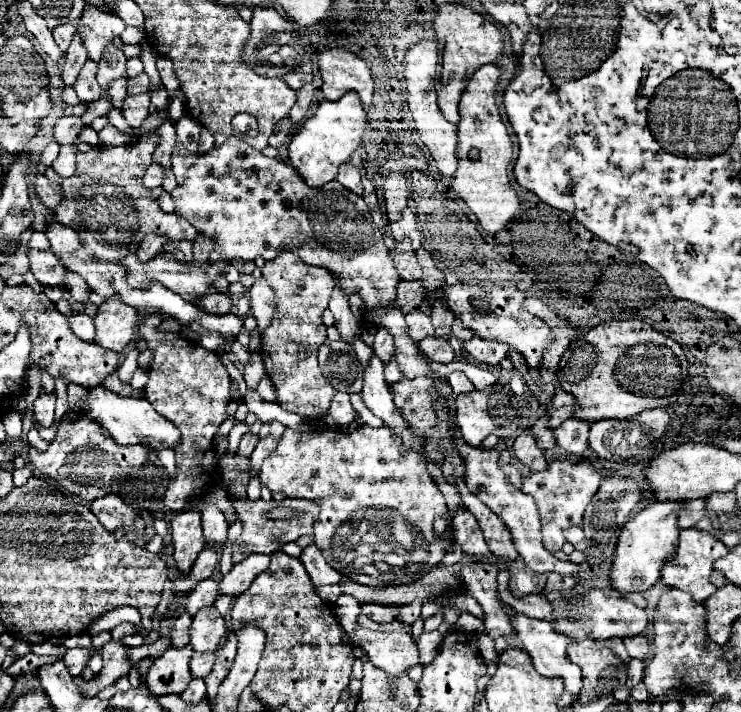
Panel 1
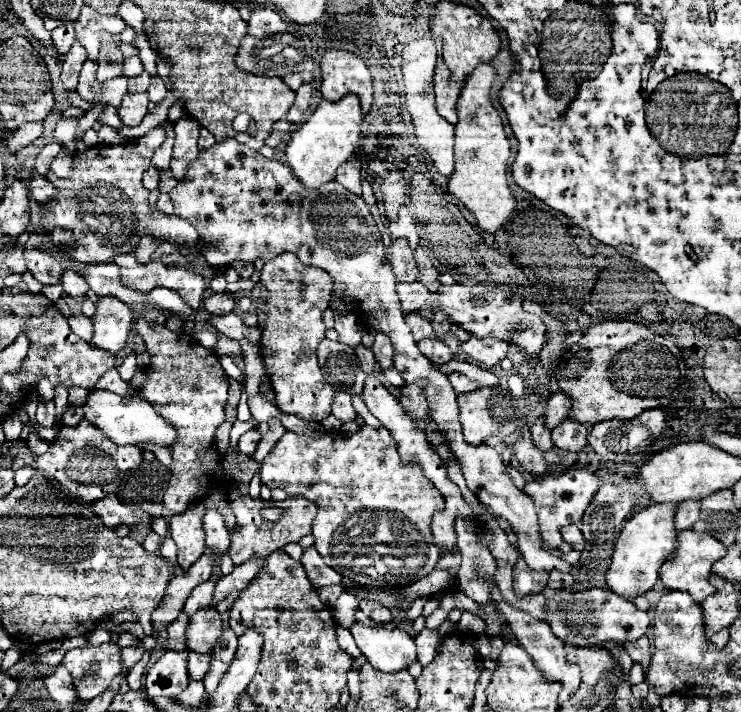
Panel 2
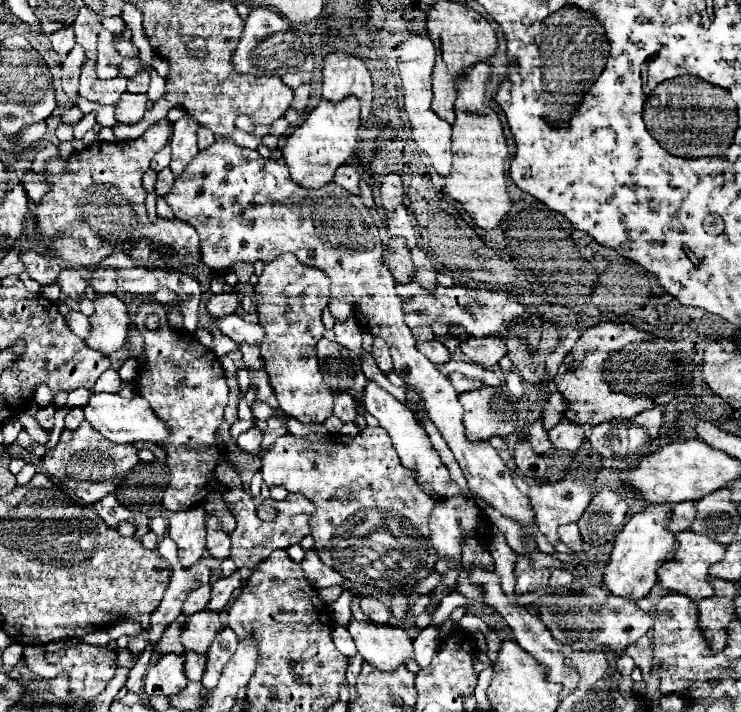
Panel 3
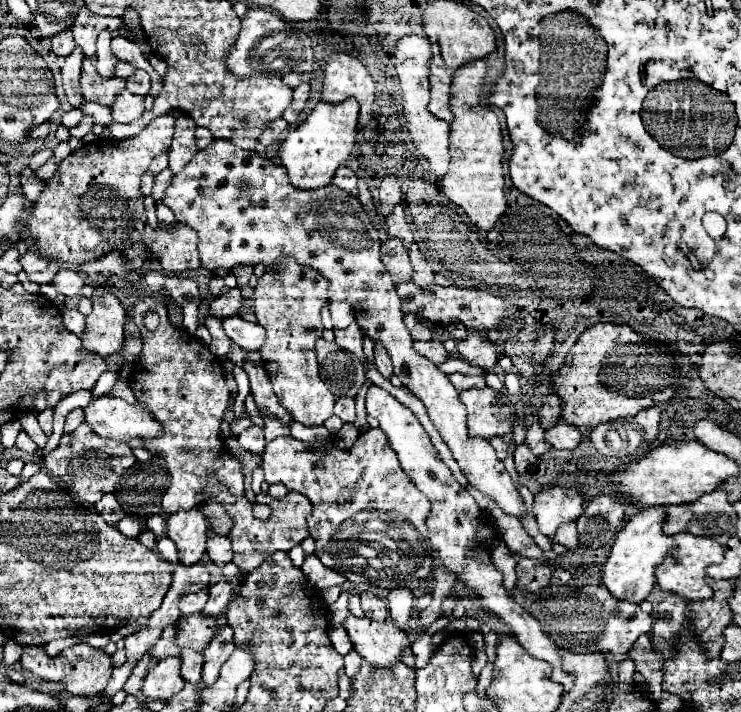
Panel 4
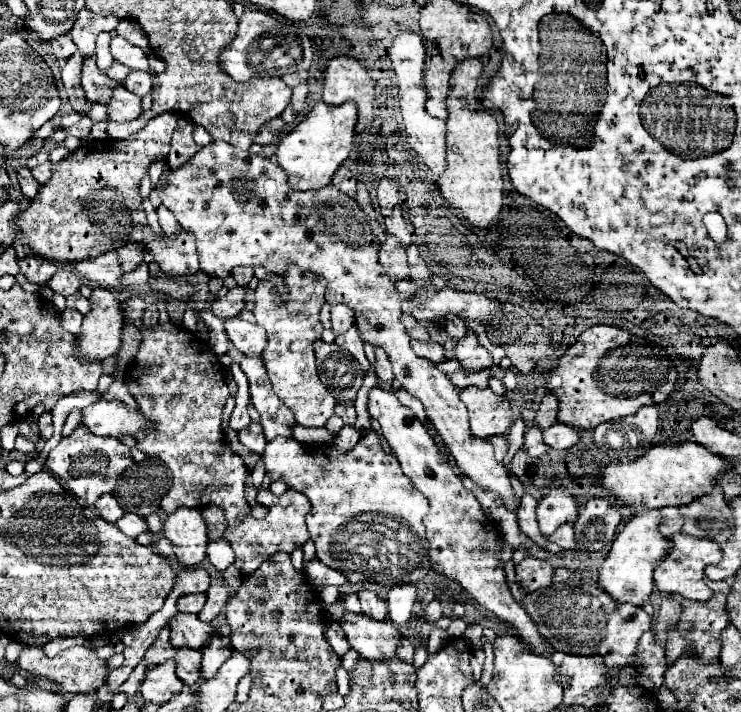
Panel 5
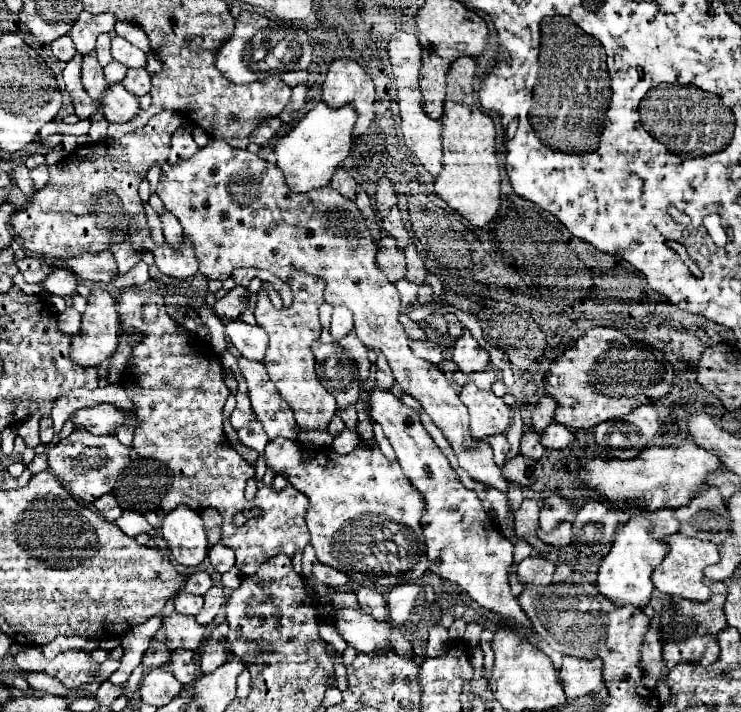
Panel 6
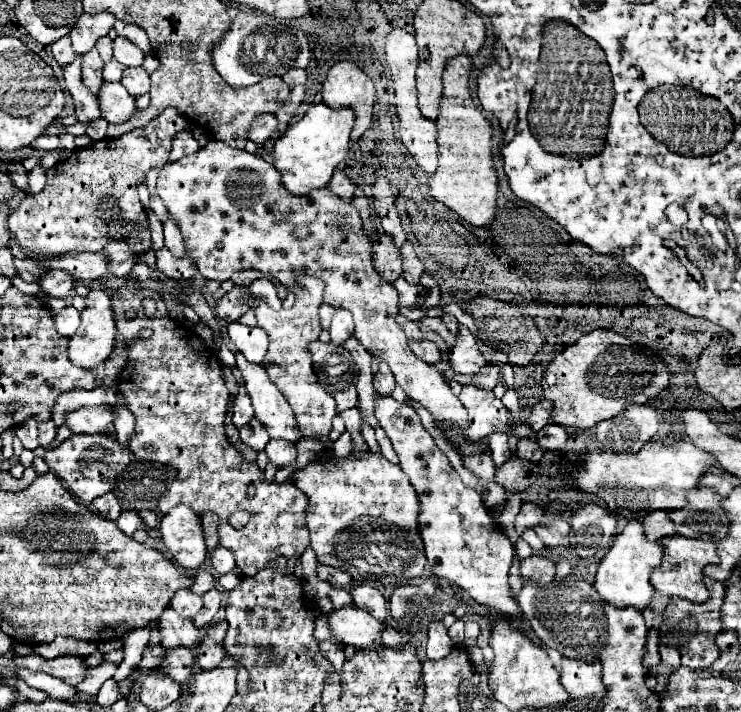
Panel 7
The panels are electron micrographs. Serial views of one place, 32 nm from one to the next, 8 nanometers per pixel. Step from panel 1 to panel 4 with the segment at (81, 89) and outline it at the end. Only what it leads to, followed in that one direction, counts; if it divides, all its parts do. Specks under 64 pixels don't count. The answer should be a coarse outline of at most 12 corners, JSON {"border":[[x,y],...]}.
{"border":[[94,58],[82,64],[86,100],[111,106],[122,78],[102,78]]}

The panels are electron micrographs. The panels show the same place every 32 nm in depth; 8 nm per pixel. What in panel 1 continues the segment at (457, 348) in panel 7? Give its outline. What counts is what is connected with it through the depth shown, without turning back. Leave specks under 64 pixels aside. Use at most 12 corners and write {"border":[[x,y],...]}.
{"border":[[474,336],[462,348],[480,364],[496,366],[506,344]]}

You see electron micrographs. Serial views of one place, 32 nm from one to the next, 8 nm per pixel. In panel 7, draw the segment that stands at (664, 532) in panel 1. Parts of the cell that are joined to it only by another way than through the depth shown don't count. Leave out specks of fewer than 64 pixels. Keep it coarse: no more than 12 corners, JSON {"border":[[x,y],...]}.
{"border":[[630,520],[602,558],[594,588],[616,608],[650,604],[662,546]]}

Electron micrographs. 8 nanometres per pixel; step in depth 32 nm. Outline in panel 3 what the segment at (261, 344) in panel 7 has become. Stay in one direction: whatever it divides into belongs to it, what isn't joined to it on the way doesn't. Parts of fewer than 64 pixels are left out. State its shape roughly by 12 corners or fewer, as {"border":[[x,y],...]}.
{"border":[[238,314],[218,318],[220,330],[236,344],[260,346],[264,328]]}

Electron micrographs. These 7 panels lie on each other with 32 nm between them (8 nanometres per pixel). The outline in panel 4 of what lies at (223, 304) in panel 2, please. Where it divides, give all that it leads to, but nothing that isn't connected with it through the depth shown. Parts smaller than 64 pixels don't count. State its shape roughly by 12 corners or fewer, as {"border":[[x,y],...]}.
{"border":[[242,290],[228,294],[210,302],[210,314],[228,318],[242,308]]}

